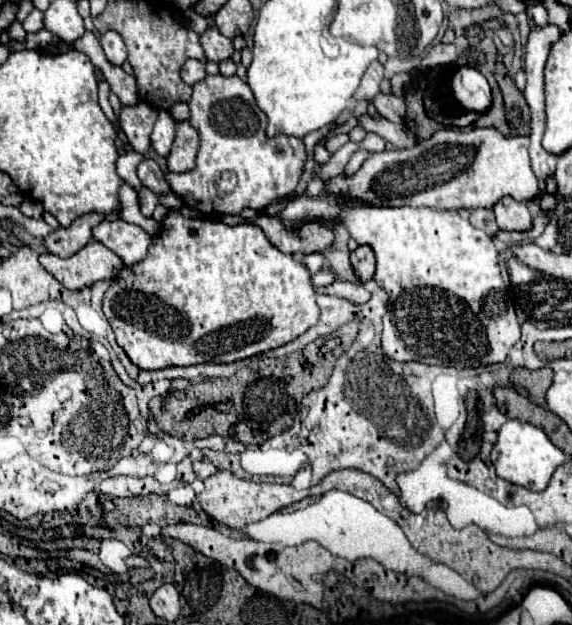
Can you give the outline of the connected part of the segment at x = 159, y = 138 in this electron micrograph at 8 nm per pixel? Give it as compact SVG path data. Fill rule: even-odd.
M159 111L157 123L151 133L151 145L159 155L163 157L169 155L173 139L175 139L175 129L177 129L177 121L173 119L173 115L169 111Z

